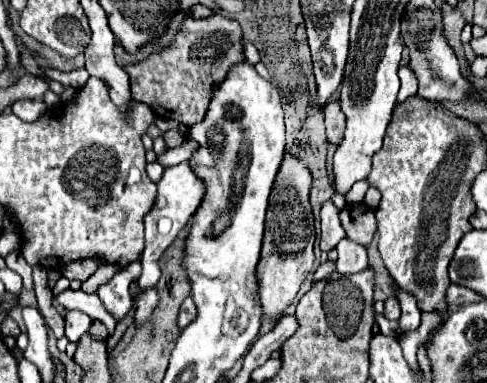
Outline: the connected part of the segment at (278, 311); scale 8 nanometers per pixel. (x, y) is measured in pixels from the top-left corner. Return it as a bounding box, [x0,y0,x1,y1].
[256,152,314,324]

